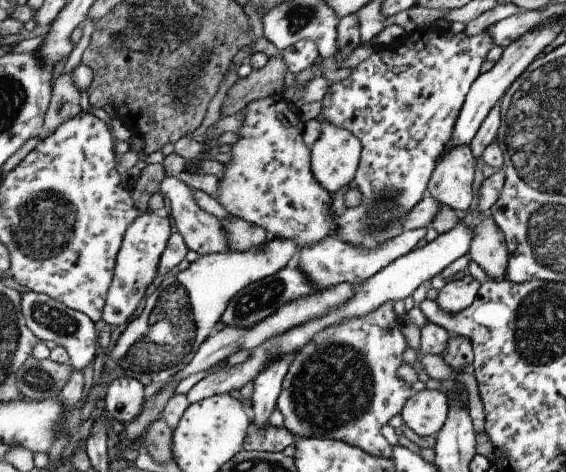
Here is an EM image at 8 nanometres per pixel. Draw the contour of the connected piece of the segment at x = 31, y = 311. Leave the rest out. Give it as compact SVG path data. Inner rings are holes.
M30 290L21 294L21 311L28 328L36 338L40 341L56 342L68 351L72 367L83 372L88 362L97 355L99 336L96 336L96 326L83 312L72 310L44 293Z

